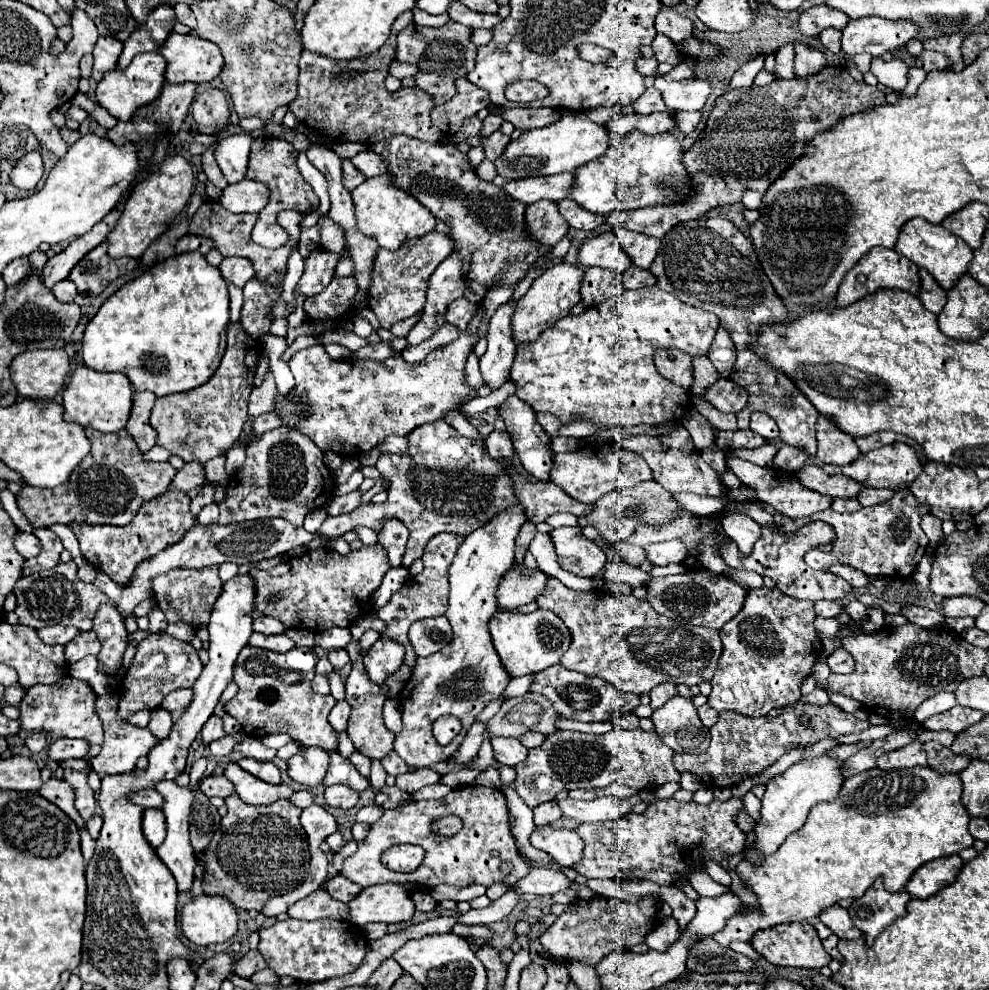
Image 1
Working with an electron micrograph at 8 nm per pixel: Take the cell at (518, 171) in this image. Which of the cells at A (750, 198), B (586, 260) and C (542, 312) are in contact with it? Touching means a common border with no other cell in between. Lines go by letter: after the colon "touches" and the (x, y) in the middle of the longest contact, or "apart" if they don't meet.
A: apart
B: apart
C: apart

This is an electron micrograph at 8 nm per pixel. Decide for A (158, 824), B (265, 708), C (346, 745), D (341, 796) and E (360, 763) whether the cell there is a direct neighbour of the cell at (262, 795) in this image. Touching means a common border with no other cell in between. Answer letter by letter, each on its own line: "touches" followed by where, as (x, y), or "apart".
A: apart
B: apart
C: apart
D: apart
E: apart

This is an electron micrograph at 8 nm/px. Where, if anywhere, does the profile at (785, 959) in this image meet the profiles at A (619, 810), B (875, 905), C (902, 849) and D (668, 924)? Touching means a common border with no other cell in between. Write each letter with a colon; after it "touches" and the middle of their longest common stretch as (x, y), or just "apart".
A: apart
B: apart
C: touches (776, 924)
D: apart

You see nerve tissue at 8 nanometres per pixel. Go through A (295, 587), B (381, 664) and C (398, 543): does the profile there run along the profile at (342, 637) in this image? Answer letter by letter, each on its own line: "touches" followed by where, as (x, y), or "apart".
A: touches (332, 627)
B: apart
C: apart

